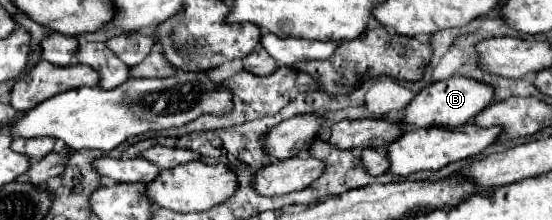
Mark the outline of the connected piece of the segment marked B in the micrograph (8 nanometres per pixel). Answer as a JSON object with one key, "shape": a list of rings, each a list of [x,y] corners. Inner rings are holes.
{"shape":[[[448,77],[444,81],[434,81],[426,85],[416,97],[406,105],[402,117],[398,119],[400,127],[410,129],[410,127],[460,127],[468,121],[472,121],[478,111],[486,109],[492,103],[494,89],[486,83],[468,79],[468,77]]]}

